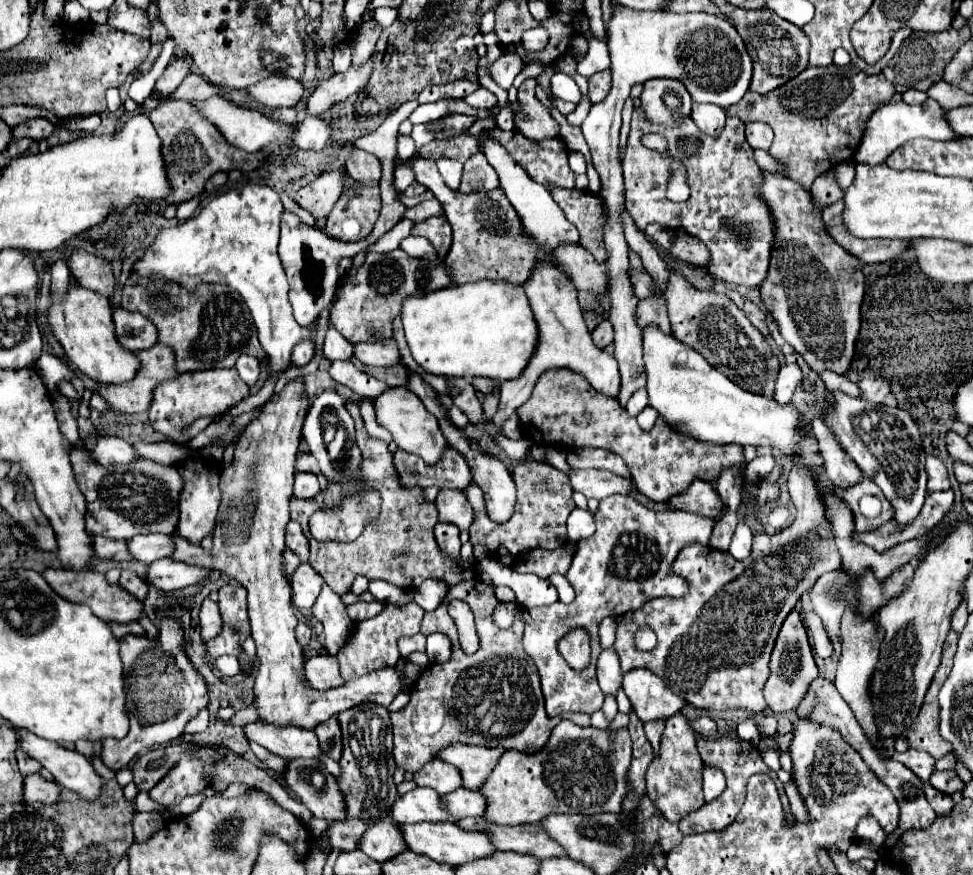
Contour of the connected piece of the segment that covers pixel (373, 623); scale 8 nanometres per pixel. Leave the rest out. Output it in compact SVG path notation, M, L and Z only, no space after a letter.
M416 603L408 605L384 605L384 609L370 619L362 619L354 625L350 637L338 651L336 659L340 663L340 675L344 681L354 681L360 675L366 675L368 671L374 671L376 667L386 667L386 665L396 665L400 659L398 653L398 639L404 635L416 635L420 631L420 621L422 621L424 609L418 607Z

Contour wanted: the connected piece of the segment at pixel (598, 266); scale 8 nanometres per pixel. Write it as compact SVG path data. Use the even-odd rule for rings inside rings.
M562 243L552 251L556 263L566 271L576 289L586 289L596 295L608 291L604 263L596 263L594 257L578 243Z

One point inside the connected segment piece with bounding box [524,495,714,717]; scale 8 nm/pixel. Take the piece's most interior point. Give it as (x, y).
(628, 560)

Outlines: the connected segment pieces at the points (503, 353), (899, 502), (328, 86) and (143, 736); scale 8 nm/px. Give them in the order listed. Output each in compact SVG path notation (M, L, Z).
M474 281L430 291L422 297L410 295L402 303L402 325L414 361L432 375L440 377L488 377L494 381L516 379L536 345L536 323L522 285L504 281Z
M828 389L818 395L816 409L818 417L834 431L842 449L892 503L896 525L910 525L924 505L928 479L924 471L926 453L922 449L922 439L912 417L898 407L864 403L862 399L850 397L842 391Z
M366 61L362 67L350 67L346 73L332 75L330 79L320 81L312 91L312 95L306 99L304 113L320 115L330 111L336 103L344 101L360 87L364 87L364 81L368 81L370 73L372 73L372 61Z
M164 615L158 625L158 635L158 643L144 635L124 635L122 639L118 639L120 657L126 669L124 679L130 731L120 741L102 741L100 757L112 771L126 767L142 749L152 749L156 745L178 739L184 733L186 723L208 705L208 687L202 673L186 653L184 627L180 625L180 619Z

